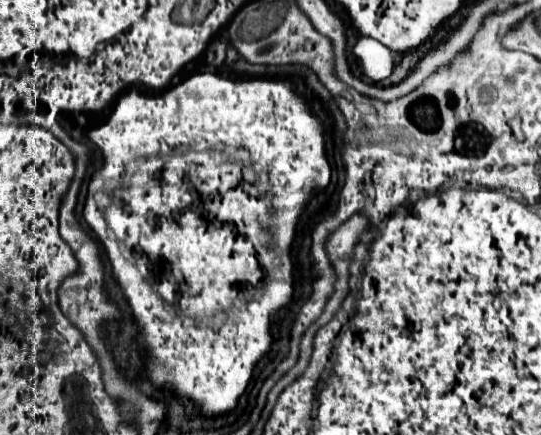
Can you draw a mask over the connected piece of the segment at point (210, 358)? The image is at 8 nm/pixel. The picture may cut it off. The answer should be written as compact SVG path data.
M199 73L169 91L159 91L159 93L143 93L135 89L127 91L115 103L115 109L109 115L109 121L103 127L95 129L89 137L101 149L105 163L103 163L103 169L95 171L91 177L83 216L101 245L105 245L112 272L115 273L133 309L137 327L139 327L139 343L143 343L143 347L149 353L147 375L157 387L173 389L181 397L187 397L205 415L223 415L237 405L237 399L243 395L243 391L249 385L255 363L271 347L269 317L286 307L291 301L291 293L293 293L293 285L291 285L293 267L289 259L289 247L293 241L291 237L295 233L306 203L314 195L313 191L322 191L325 185L329 185L329 179L331 179L331 167L325 159L325 149L323 149L321 120L309 111L307 101L293 91L289 81L246 80L240 77L225 79L215 73Z

